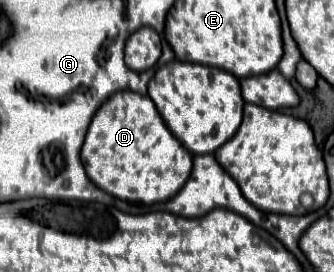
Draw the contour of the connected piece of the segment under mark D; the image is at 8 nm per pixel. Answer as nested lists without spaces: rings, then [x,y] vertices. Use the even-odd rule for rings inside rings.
[[[119,91],[107,99],[95,113],[87,139],[81,149],[81,161],[89,179],[105,193],[123,201],[159,203],[167,201],[187,183],[193,167],[193,155],[181,147],[181,141],[165,127],[155,103],[147,95]]]

